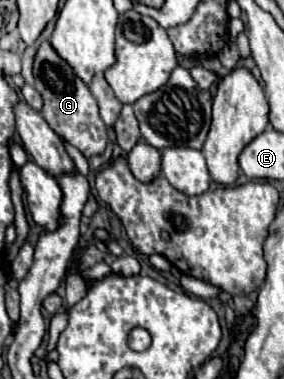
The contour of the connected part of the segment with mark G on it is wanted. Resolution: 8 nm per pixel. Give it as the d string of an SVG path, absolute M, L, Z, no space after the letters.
M41 43L37 57L35 57L35 65L33 65L33 75L35 75L35 89L43 97L41 115L49 123L49 127L63 141L77 147L85 155L85 159L89 159L93 155L101 155L107 147L107 127L101 123L101 117L97 111L97 101L93 99L89 87L53 51L51 43Z

